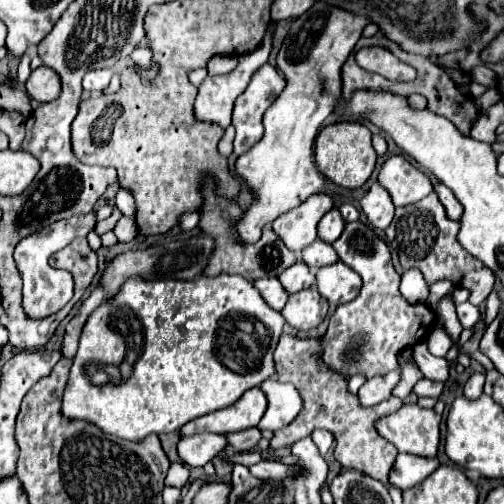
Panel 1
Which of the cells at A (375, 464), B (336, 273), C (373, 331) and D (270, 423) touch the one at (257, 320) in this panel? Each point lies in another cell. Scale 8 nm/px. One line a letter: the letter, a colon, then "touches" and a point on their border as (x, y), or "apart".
A: touches (274, 352)
B: apart
C: apart
D: touches (266, 379)

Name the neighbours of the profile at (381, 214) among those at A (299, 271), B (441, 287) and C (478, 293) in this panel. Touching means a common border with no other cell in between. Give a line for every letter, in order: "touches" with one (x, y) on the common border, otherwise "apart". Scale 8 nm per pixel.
A: apart
B: apart
C: touches (392, 218)

